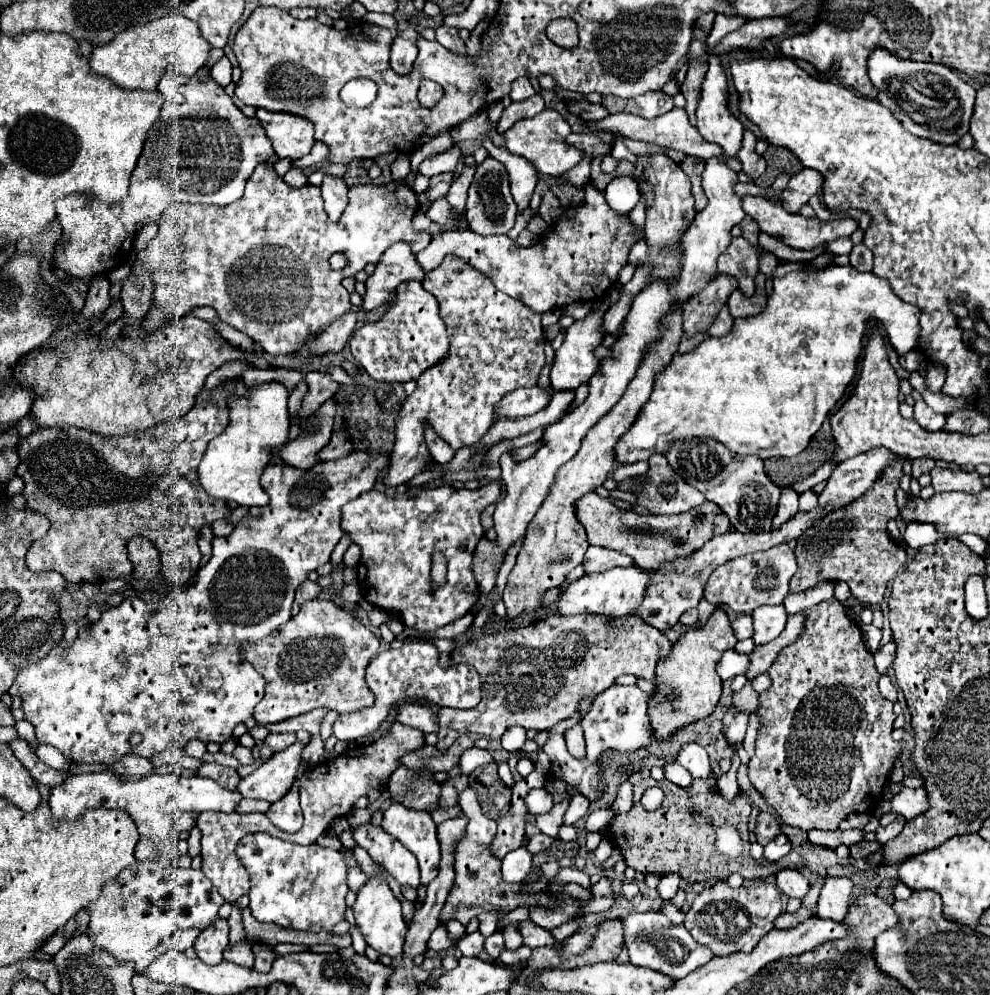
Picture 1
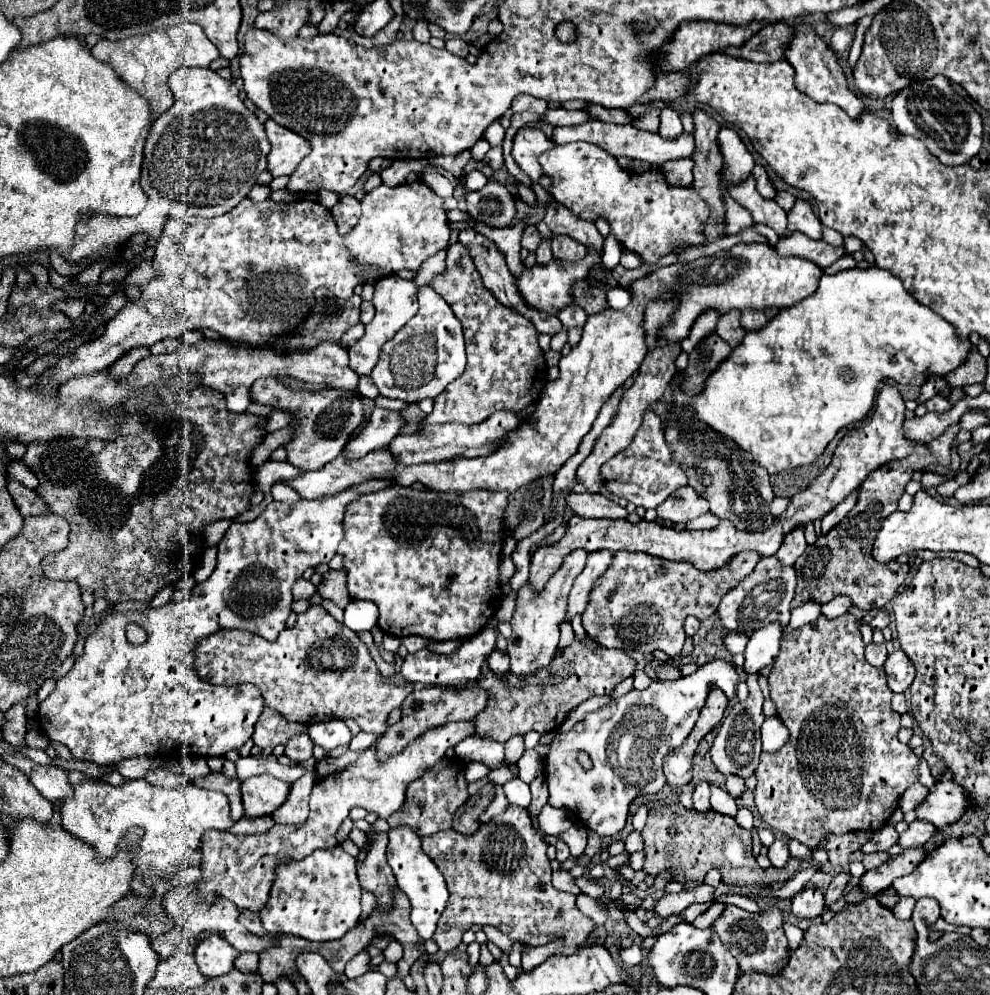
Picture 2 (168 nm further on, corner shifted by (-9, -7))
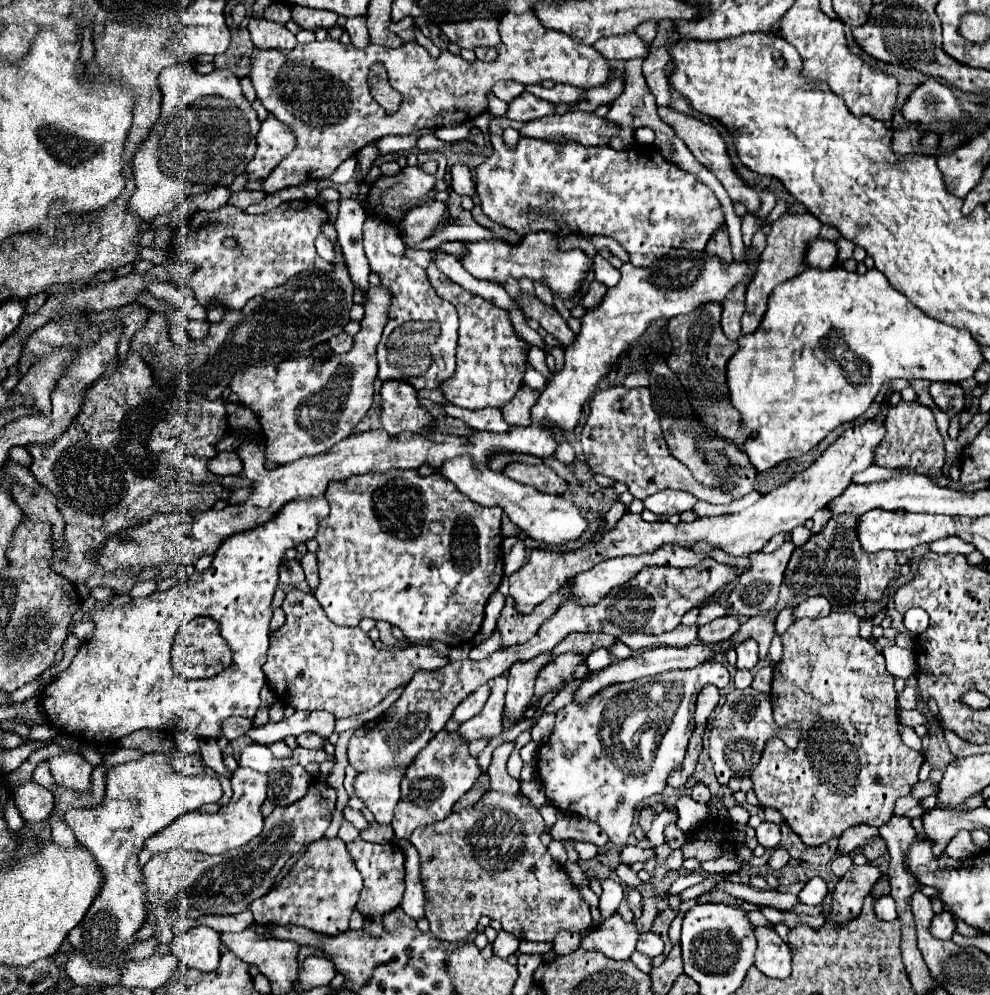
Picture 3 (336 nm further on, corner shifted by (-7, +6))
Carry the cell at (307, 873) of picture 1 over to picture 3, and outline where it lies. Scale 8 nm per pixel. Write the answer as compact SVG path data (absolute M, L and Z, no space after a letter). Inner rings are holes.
M340 838L316 840L296 862L292 874L288 874L276 890L270 890L266 896L254 900L250 904L250 910L254 914L254 922L260 924L262 922L272 922L280 926L292 924L334 936L348 928L348 918L358 902L360 890L362 876L352 864L346 844Z

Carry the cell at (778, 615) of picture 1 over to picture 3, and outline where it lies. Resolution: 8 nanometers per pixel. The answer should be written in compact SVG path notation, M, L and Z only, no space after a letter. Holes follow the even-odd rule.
M748 638L744 640L738 648L736 648L736 654L738 654L738 662L736 662L736 668L738 670L752 670L758 666L758 644L756 640Z

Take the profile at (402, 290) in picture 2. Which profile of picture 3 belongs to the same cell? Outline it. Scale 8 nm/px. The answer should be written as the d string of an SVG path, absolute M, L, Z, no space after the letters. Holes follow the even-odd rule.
M382 286L368 290L364 298L366 314L362 330L354 336L354 346L346 354L332 354L324 360L306 354L280 364L252 366L234 374L230 390L238 394L240 404L256 414L268 462L286 464L326 452L340 440L348 438L352 428L356 428L356 424L366 416L372 406L372 384L378 374L376 346L388 320L388 306L390 294Z

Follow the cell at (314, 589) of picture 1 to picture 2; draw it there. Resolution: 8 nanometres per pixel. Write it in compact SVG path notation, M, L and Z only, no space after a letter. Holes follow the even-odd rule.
M298 579L296 585L294 585L294 599L312 599L316 595L316 585L312 581L306 581L306 579Z

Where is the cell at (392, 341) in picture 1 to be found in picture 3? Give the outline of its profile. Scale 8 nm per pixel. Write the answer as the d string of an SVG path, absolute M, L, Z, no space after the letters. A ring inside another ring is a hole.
M368 216L364 222L364 250L370 272L380 276L382 286L392 296L392 306L388 308L388 324L384 326L382 340L378 344L378 378L382 382L408 380L408 384L412 384L416 390L438 388L456 370L456 308L434 292L426 270L406 258L406 246L396 226L378 216Z

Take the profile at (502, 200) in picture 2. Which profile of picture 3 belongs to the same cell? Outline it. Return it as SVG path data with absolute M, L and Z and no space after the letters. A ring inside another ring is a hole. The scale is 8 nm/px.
M454 164L450 170L452 178L450 178L450 188L460 194L460 196L474 196L476 192L476 184L472 180L472 174L468 170L468 166L464 164Z

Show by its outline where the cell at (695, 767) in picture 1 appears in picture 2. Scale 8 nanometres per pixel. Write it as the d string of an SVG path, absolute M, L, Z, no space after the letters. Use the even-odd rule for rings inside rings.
M710 783L710 791L712 791L710 803L712 803L712 809L714 811L718 811L722 815L736 815L738 805L736 805L736 799L730 793L726 793L724 789L720 789L714 783Z

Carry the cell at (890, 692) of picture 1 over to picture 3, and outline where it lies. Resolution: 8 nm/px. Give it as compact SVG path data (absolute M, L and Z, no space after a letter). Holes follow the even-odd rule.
M906 686L906 690L898 696L898 708L906 708L906 710L916 710L918 708L918 692L910 686Z

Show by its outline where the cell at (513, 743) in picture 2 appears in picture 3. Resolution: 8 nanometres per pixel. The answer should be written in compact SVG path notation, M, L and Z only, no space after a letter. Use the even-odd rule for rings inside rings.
M506 742L494 750L492 764L488 768L490 790L482 796L480 802L474 804L474 808L452 812L440 822L416 828L410 836L410 842L416 846L420 856L420 880L424 880L424 890L428 894L428 908L424 914L430 922L430 930L440 940L464 940L476 928L480 916L498 920L502 928L514 934L518 940L532 942L552 942L560 930L584 932L584 928L592 922L586 900L580 896L566 870L540 842L540 836L546 830L540 812L530 804L526 796L520 794L518 780L506 772L506 762L512 748L514 742Z

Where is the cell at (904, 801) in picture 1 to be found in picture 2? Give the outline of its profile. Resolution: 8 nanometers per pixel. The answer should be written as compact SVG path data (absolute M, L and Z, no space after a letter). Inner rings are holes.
M942 781L928 789L926 799L914 809L914 813L918 819L930 821L934 827L948 827L966 813L968 805L970 801L960 785L954 781Z

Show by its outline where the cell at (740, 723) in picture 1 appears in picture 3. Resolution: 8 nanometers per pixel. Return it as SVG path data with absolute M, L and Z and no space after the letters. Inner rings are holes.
M744 688L732 690L726 696L724 706L712 722L710 732L710 760L714 764L714 774L720 786L728 784L732 776L750 776L752 768L760 762L764 744L778 734L778 726L772 720L772 702L766 694Z

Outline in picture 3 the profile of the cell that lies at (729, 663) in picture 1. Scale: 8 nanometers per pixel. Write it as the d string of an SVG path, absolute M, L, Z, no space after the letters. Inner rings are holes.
M704 662L690 670L672 670L662 672L660 676L608 686L586 706L578 706L574 702L566 704L556 712L554 738L550 736L548 742L540 746L536 758L546 798L562 812L598 822L614 846L626 846L632 834L632 820L638 804L652 794L660 794L666 788L668 774L684 760L694 732L694 704L698 692L708 684L724 688L728 682L730 674L724 664Z

